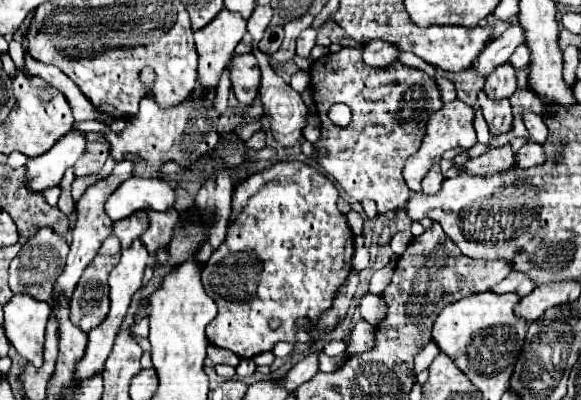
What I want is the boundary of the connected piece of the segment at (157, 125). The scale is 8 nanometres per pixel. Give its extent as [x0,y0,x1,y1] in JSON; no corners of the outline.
[106,68,220,178]

